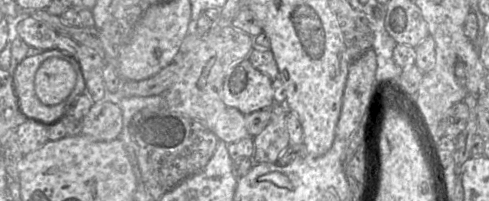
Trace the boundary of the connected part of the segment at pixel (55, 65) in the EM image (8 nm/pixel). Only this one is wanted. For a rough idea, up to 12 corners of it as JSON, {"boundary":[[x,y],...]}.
{"boundary":[[48,58],[35,75],[47,105],[65,101],[77,82],[73,65]]}

